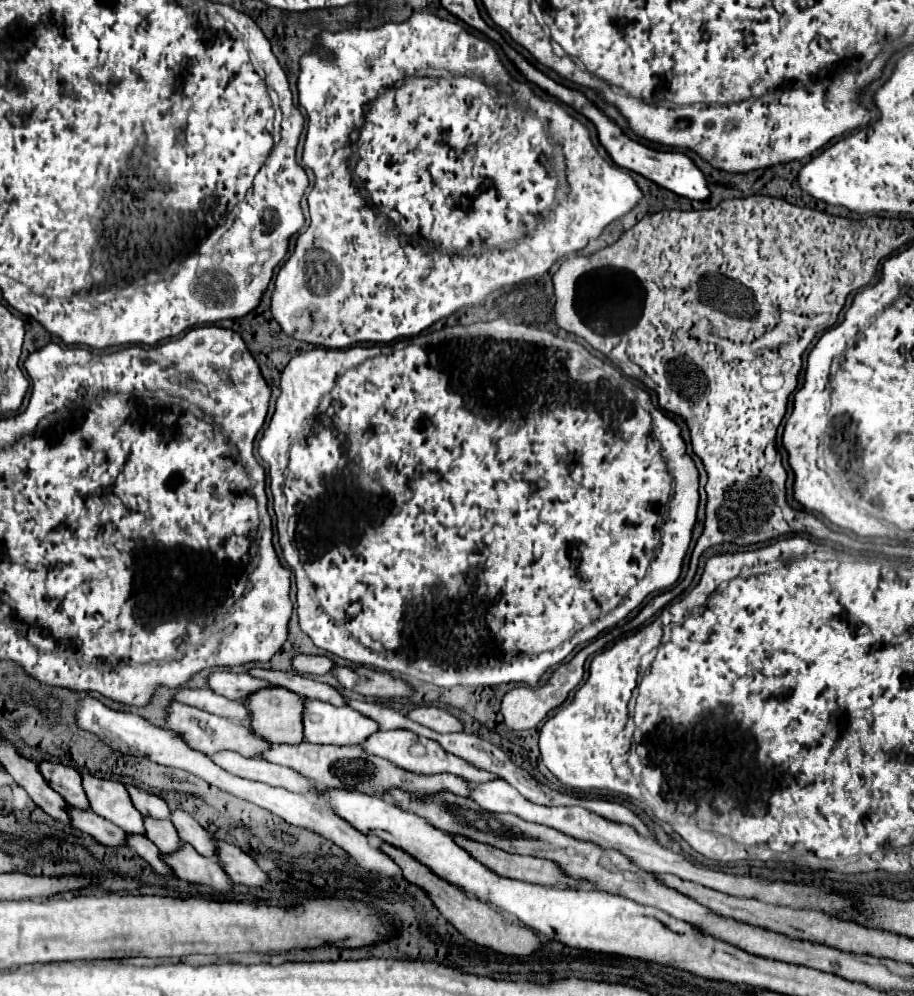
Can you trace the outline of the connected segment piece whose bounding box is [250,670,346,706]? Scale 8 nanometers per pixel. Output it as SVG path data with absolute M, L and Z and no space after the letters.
M250 670L252 676L268 680L276 686L282 688L290 688L292 692L304 696L304 698L314 698L314 700L322 700L322 702L330 702L334 706L346 706L346 698L332 686L316 682L304 674L298 672L274 672L274 670Z

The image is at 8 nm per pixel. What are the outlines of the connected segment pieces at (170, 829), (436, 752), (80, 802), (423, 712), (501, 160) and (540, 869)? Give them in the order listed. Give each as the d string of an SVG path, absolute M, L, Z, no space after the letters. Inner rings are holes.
M144 818L144 828L146 828L146 838L150 838L160 852L174 852L180 846L178 832L170 820L150 820Z
M390 730L390 732L376 732L370 736L370 740L366 740L362 744L362 748L370 754L376 754L376 756L382 756L390 762L394 762L396 766L404 768L404 770L410 770L410 772L420 772L420 774L440 774L440 772L450 772L450 774L456 774L456 776L462 776L466 778L468 782L486 782L486 780L498 780L500 776L494 776L486 770L480 770L476 768L474 764L454 756L454 754L448 754L440 744L436 744L434 740L428 740L428 738L422 738L414 732L406 732L406 730Z
M42 760L38 768L40 774L46 778L48 786L56 790L66 800L66 804L70 804L72 808L88 810L88 800L82 790L82 778L76 768L60 762L50 762L50 760Z
M424 706L424 708L414 708L408 718L412 718L414 722L426 726L426 728L432 728L440 734L446 734L446 732L462 732L464 730L464 724L452 716L450 712L446 710L440 710L440 708L434 708L434 706Z
M420 12L420 14L414 14L414 16L412 16L412 18L410 18L410 20L408 20L408 22L402 22L402 24L384 24L384 26L380 26L380 28L374 28L374 30L342 30L342 32L322 32L322 34L320 34L320 44L324 44L324 52L322 52L322 54L304 54L304 56L302 56L302 58L300 58L300 76L298 76L298 102L300 102L300 106L304 106L304 108L306 108L306 114L308 114L308 130L306 130L306 142L304 142L304 156L302 156L302 160L304 160L304 164L306 164L306 166L308 166L308 168L312 168L312 170L314 170L314 176L316 176L316 184L314 184L314 188L312 188L312 192L310 192L310 194L308 194L308 204L310 204L310 226L308 226L308 228L306 228L306 230L304 230L304 232L302 232L302 236L298 236L298 240L296 240L296 250L294 250L294 252L292 252L292 256L290 256L290 258L288 258L288 260L286 260L286 262L284 262L284 266L282 266L282 268L280 268L280 270L278 270L278 274L276 274L276 288L274 288L274 294L272 294L272 314L274 314L274 318L276 318L276 320L278 320L278 324L280 324L280 326L282 326L282 330L284 330L284 332L286 332L286 334L288 334L288 336L292 336L292 338L296 338L296 340L302 340L302 342L310 342L310 344L314 344L314 346L324 346L324 348L332 348L332 350L340 350L340 348L348 348L348 346L352 346L352 344L358 344L358 342L380 342L380 344L386 344L386 342L392 342L392 340L396 340L396 338L408 338L408 336L416 336L416 334L420 334L420 332L422 332L422 330L426 330L426 328L428 328L428 326L430 326L430 324L434 324L434 322L436 322L436 320L442 320L442 318L446 318L446 316L450 316L450 314L454 314L454 312L456 312L456 310L460 310L460 308L468 308L468 306L476 306L476 304L482 304L482 300L484 300L484 298L486 298L486 296L488 296L488 294L490 294L490 292L494 292L494 290L496 290L496 288L500 288L500 286L510 286L510 284L516 284L516 282L522 282L522 280L528 280L528 278L534 278L534 276L540 276L540 274L544 274L544 272L548 272L548 270L550 270L550 266L552 266L552 264L554 264L554 262L556 262L556 260L558 260L558 258L562 258L562 256L564 256L564 254L572 254L572 252L578 252L578 250L582 250L582 248L584 248L584 246L586 246L586 244L588 244L588 240L592 240L592 238L598 238L598 236L600 236L600 234L602 234L602 230L604 230L604 228L606 228L606 226L608 226L608 224L610 224L610 222L614 222L614 220L618 220L618 218L622 218L622 216L624 216L624 214L626 214L626 212L630 212L630 210L632 210L632 208L634 208L634 206L636 206L636 204L638 204L638 200L640 200L640 198L642 198L642 190L640 190L640 188L638 188L638 186L636 186L636 182L634 182L634 180L632 180L632 176L630 176L630 174L628 174L628 172L626 172L626 170L622 170L622 168L620 168L620 166L616 166L616 164L614 164L614 162L610 162L610 160L606 160L606 158L602 158L602 156L600 156L600 154L598 154L598 152L596 152L596 148L594 148L594 146L592 146L592 142L590 142L590 134L588 134L588 130L586 130L586 128L584 128L584 126L582 126L582 124L580 124L580 122L578 122L578 120L574 120L574 118L572 118L572 116L568 116L568 114L566 114L566 110L565 110L565 109L564 109L564 107L562 107L562 104L560 104L560 102L558 102L558 101L557 101L557 100L555 100L555 99L552 99L552 98L547 98L547 97L545 97L545 96L543 96L543 95L538 95L538 92L536 92L536 90L533 90L533 89L532 89L532 88L531 88L531 87L530 87L530 86L529 86L529 84L528 84L528 83L526 83L526 82L522 82L522 81L518 81L518 80L515 80L515 79L513 79L513 78L508 78L508 74L506 74L506 68L504 68L504 66L502 66L502 62L500 62L500 60L498 60L498 56L496 56L496 52L494 52L494 48L492 48L492 46L490 46L490 44L488 44L488 42L484 42L484 40L480 40L480 38L476 38L476 36L472 36L472 38L470 38L470 36L468 36L468 32L466 32L466 30L464 30L464 28L460 28L460 26L458 26L458 24L454 24L454 22L448 22L448 20L442 20L442 18L438 18L438 16L434 16L434 14L430 14L430 12ZM418 72L428 72L428 76L418 76L418 78L412 78L412 80L410 80L410 82L406 82L406 84L404 84L404 86L402 86L402 88L394 88L394 84L398 84L398 82L402 82L402 80L404 80L404 78L406 78L406 76L414 76L414 74L418 74ZM371 104L372 104L372 112L370 112L370 114L368 114L368 118L366 118L366 126L364 126L364 128L362 128L362 116L366 116L366 111L367 111L367 110L368 110L368 108L370 108L370 106L371 106ZM542 120L546 120L546 122L548 122L548 124L546 124L546 128L542 128ZM356 146L358 146L358 158L360 158L360 160L358 160L358 180L360 180L360 182L362 182L362 184L364 184L364 188L366 188L366 192L368 192L368 204L366 204L366 196L362 196L362 194L360 194L360 188L358 188L358 186L356 186L356 184L354 184L354 174L352 174L352 168L350 168L350 164L348 164L348 160L350 160L350 158L352 158L352 154L354 154L354 152L356 152ZM377 214L380 214L380 216L382 216L382 218L384 218L384 220L377 220Z
M452 836L452 838L460 848L470 852L470 856L474 856L474 860L478 860L480 864L486 864L486 868L490 868L498 876L506 876L506 878L514 878L514 880L522 880L522 882L532 882L532 884L542 884L542 886L554 886L554 884L568 886L568 888L590 886L588 882L568 878L550 860L508 854L500 848L494 848L494 846L488 846L482 842L474 842L466 836Z

